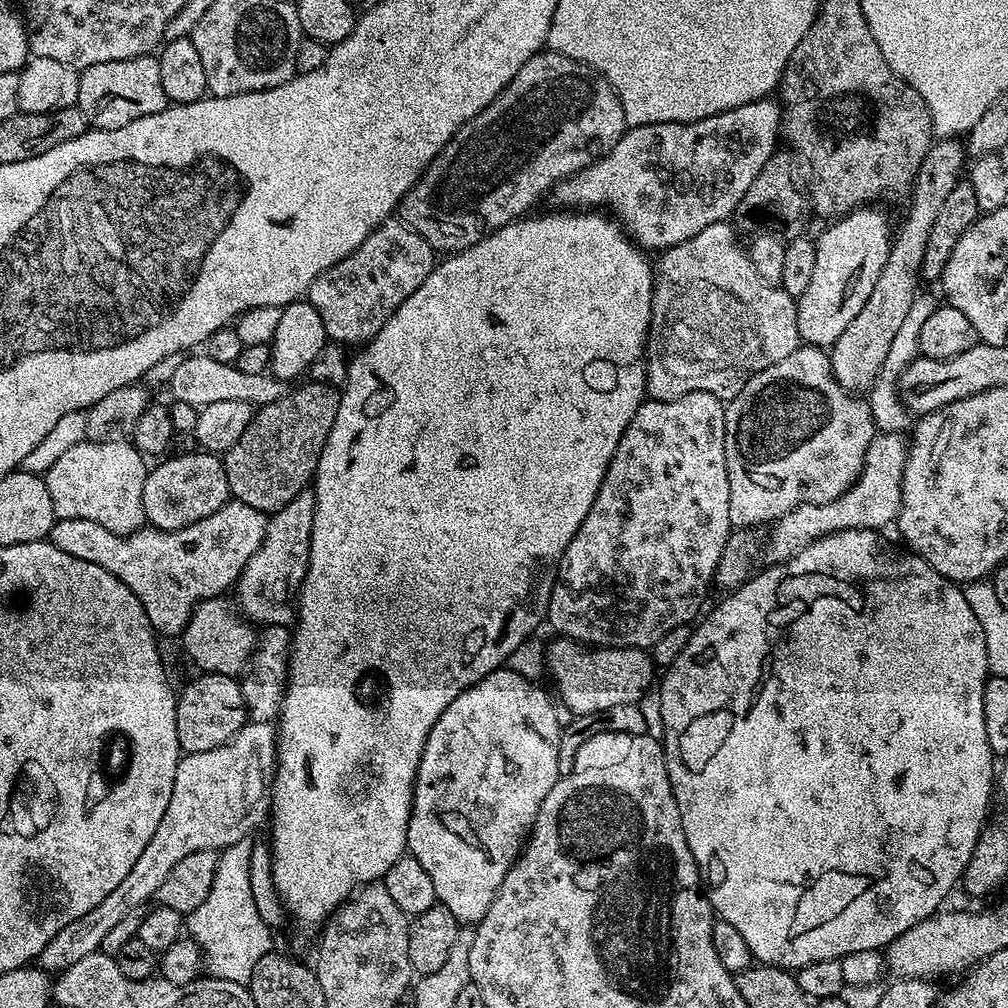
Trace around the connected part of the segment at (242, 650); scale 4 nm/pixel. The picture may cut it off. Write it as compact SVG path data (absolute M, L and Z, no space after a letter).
M224 598L201 600L183 630L184 648L188 651L189 658L200 667L197 669L201 673L213 672L223 676L239 677L249 667L252 651L256 649L258 632L231 603L229 604Z

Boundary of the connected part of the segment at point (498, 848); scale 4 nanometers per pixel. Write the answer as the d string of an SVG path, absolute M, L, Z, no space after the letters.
M501 666L496 671L490 673L486 678L482 678L474 686L470 686L465 692L460 692L450 706L434 722L430 734L426 738L426 746L422 750L420 768L416 772L416 788L412 792L412 813L408 823L408 846L407 851L418 862L422 862L422 867L426 869L426 874L430 874L430 879L434 881L437 901L444 905L446 910L450 910L454 918L461 925L477 925L490 910L490 902L498 894L498 886L502 886L502 878L510 870L510 866L520 855L530 833L532 825L536 823L536 815L540 809L540 804L550 794L552 787L556 785L561 774L558 770L558 742L562 725L559 722L558 708L552 705L552 700L539 688L540 684L527 680L514 673L507 666Z

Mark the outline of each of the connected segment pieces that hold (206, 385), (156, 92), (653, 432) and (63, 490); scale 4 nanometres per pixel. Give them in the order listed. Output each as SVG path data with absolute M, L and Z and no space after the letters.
M186 356L180 367L174 372L168 390L172 392L175 401L185 402L186 405L202 409L211 403L224 401L246 401L253 407L269 405L284 396L286 386L275 376L264 374L245 374L235 365L217 362L207 356Z
M152 54L126 58L122 62L102 62L98 66L83 69L79 78L75 107L82 110L93 129L103 130L105 133L126 126L138 118L158 114L170 104L166 90L162 90L159 59Z
M691 392L673 400L648 398L638 406L634 418L630 418L614 450L614 458L610 458L606 478L602 478L602 486L598 490L598 498L594 498L594 506L590 506L590 514L582 518L582 526L578 526L578 534L570 538L570 546L566 546L564 557L560 559L557 567L552 593L548 596L546 617L547 623L552 623L556 634L569 640L579 640L581 644L589 646L652 650L663 636L670 635L675 628L680 628L683 624L691 625L701 615L700 607L708 596L708 587L711 589L714 584L718 558L722 558L722 550L728 541L728 534L733 531L730 522L730 478L726 474L726 450L724 449L725 407L725 401L705 392Z
M85 439L71 447L44 476L56 519L87 518L89 522L98 522L98 526L106 526L106 530L123 536L145 527L142 486L146 486L150 468L144 463L144 453L128 440L94 442Z

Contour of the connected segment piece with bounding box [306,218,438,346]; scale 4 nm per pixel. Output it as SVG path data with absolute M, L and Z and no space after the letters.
M389 218L372 231L370 238L366 238L358 250L342 258L342 262L330 266L330 270L318 274L318 278L314 278L307 290L306 300L322 318L329 341L341 346L363 346L376 337L382 326L386 326L390 314L394 314L394 310L398 310L398 306L402 306L402 302L406 302L406 298L410 298L410 294L414 294L414 290L426 282L437 263L436 249L430 246L430 242L426 242L426 238L422 238L422 234L415 232L407 222L399 218Z

